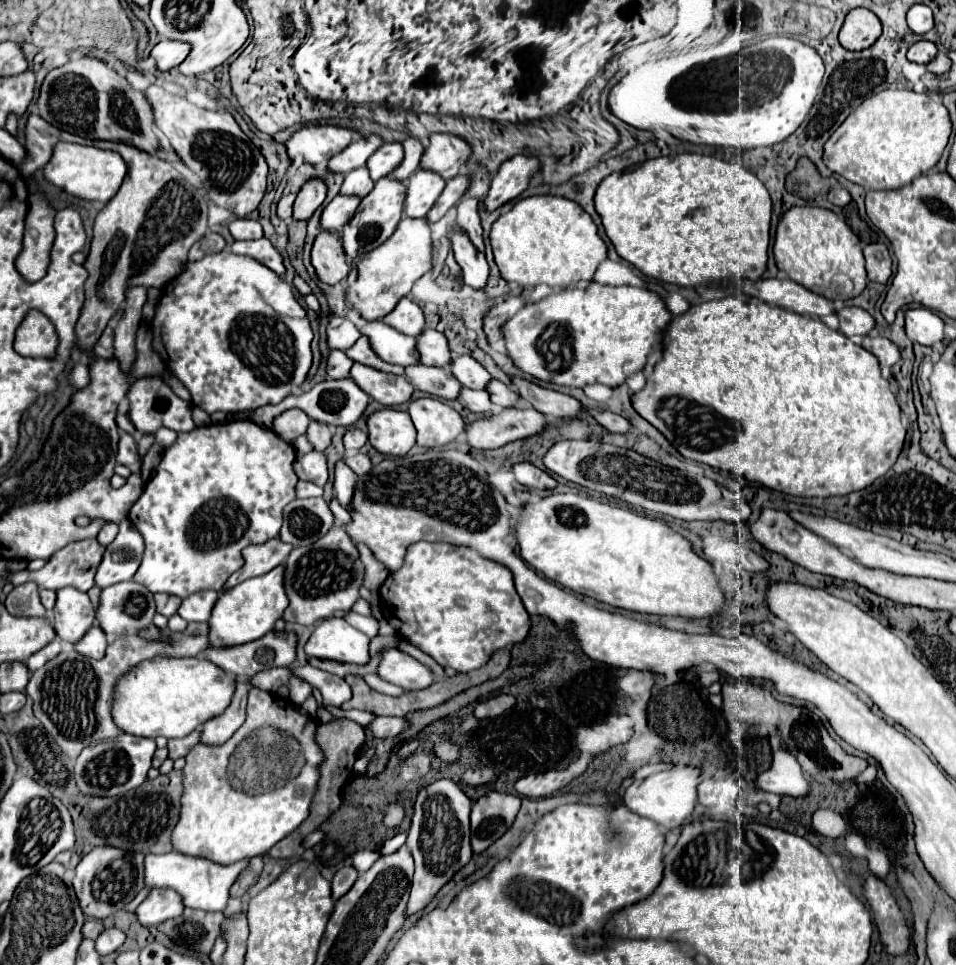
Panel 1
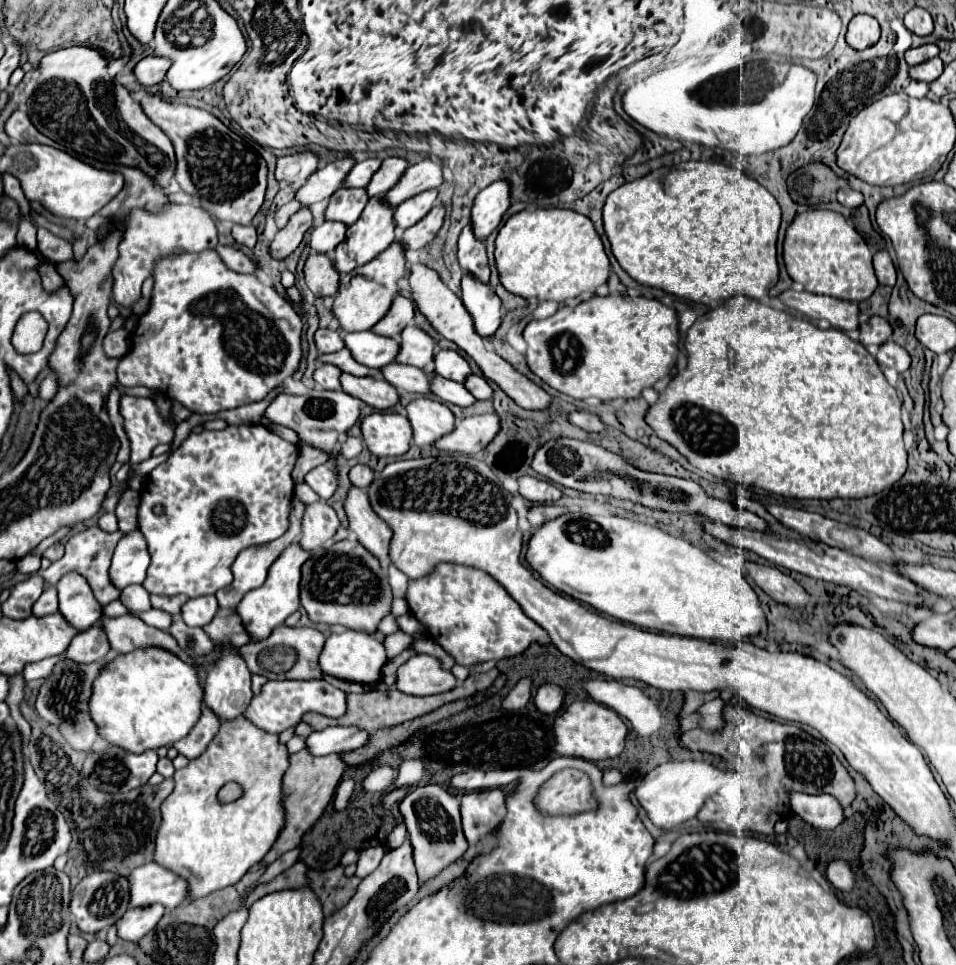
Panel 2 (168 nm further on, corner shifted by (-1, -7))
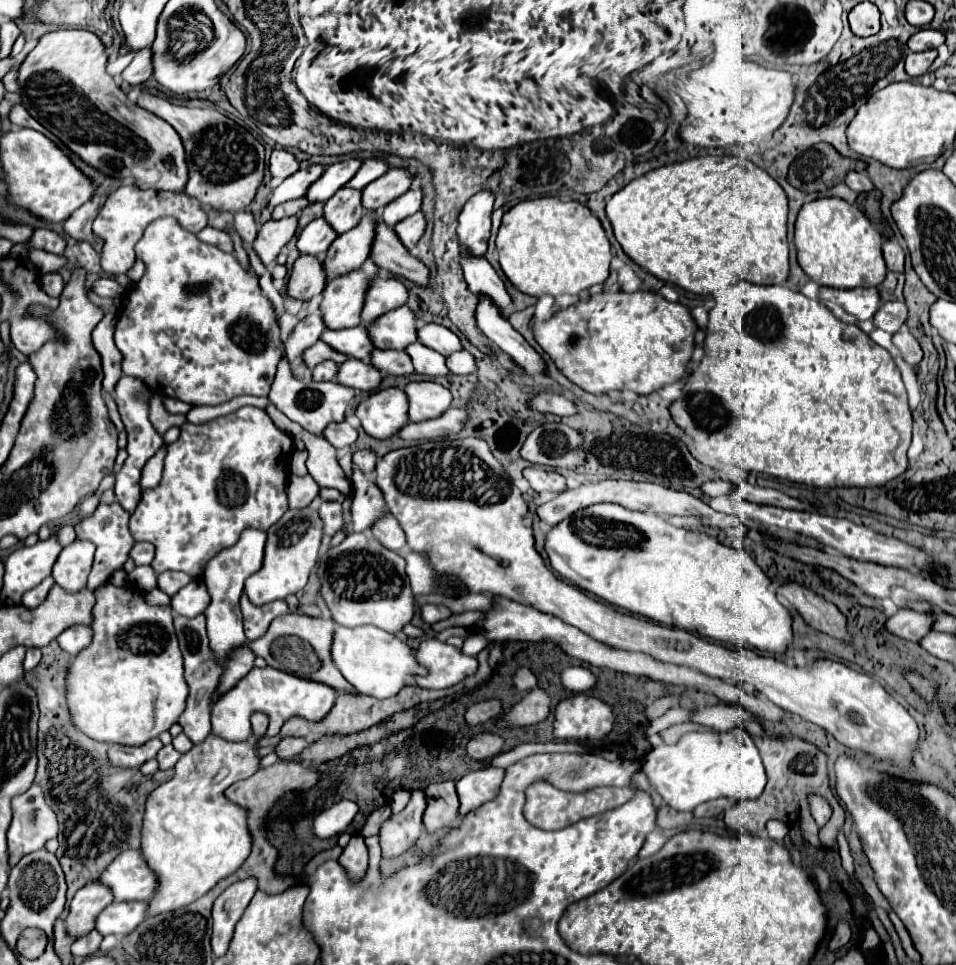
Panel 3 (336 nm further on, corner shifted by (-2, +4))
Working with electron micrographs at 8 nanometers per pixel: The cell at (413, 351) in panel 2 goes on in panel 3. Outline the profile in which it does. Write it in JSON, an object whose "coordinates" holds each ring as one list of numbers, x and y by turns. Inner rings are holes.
{"coordinates":[[403,305,373,321,369,325,369,339,377,349,405,349,417,341,417,327,413,311]]}

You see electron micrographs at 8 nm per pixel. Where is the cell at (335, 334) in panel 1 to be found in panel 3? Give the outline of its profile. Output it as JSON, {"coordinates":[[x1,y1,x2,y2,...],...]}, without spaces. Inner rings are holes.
{"coordinates":[[313,311,305,319,301,319,285,341,285,351,287,351,289,361,293,361,297,355,301,355,301,351,305,351,305,347,311,347,319,339,323,329,325,329,325,323,323,323,319,311]]}

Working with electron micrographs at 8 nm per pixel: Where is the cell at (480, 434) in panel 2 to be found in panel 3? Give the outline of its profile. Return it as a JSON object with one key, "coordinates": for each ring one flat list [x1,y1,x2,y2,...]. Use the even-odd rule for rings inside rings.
{"coordinates":[[447,409,443,415,439,415,437,419,427,419,421,423,407,423,405,427,401,427,401,431,397,433,401,439,435,439,435,437,445,437,449,433,457,433,463,429,467,421,467,411,465,409]]}

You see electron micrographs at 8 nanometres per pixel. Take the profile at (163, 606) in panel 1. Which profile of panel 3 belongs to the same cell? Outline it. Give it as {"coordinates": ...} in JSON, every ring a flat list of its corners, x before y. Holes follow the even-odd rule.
{"coordinates":[[163,571,163,573,159,573,159,589,165,591,169,597,173,597,175,591,185,587,189,581,191,581,191,575,185,575,181,571]]}

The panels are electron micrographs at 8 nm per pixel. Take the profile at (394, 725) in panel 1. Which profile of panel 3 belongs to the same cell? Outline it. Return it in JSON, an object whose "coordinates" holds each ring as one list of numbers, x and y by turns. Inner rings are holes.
{"coordinates":[[289,737,289,739,281,739,273,751,275,751,277,759,291,759,291,757,299,755,307,745,309,745,307,739,291,739]]}

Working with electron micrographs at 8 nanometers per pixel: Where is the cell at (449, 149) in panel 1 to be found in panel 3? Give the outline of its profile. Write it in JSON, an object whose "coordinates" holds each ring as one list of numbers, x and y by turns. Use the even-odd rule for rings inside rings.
{"coordinates":[[391,169,383,177,371,181,363,191,361,191,361,205,369,211,381,209,411,187,411,173,407,169]]}

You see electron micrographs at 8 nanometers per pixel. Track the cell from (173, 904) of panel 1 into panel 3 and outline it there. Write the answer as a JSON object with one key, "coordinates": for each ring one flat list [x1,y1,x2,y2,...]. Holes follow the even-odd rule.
{"coordinates":[[127,901,127,903,111,903,97,915,95,929,101,935,129,935,143,919,145,919,147,903]]}

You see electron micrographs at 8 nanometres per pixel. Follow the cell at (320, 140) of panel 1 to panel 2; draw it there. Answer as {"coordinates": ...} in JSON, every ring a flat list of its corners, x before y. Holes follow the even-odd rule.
{"coordinates":[[304,150,278,158,276,180,288,180,294,186,302,186,320,168,320,156,316,152]]}

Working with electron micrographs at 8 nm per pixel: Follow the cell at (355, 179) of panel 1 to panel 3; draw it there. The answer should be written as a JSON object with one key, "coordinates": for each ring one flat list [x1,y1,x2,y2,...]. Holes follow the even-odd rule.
{"coordinates":[[341,189,341,191,337,191,325,203,325,215,323,217,333,227,333,231,337,235,343,235,349,229,353,229,363,217,361,191,357,191,357,189]]}

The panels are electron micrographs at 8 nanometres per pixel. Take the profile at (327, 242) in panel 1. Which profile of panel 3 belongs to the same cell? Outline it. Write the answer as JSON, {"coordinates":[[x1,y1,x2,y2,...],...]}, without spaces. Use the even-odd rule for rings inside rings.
{"coordinates":[[301,255,293,263,287,283,287,295,299,301,309,301,325,289,325,283,327,279,325,279,323,263,317,257]]}

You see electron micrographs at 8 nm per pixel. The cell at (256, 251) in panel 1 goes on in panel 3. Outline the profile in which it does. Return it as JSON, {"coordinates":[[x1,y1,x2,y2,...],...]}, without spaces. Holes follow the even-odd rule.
{"coordinates":[[205,227,205,231,199,231,199,233,197,233,197,239,203,241,203,243,209,243,209,245,215,245,215,247,219,247,219,249,225,251,225,253,231,253,231,251,233,251,233,241,231,241,231,237,229,237,225,231,221,231,221,229]]}

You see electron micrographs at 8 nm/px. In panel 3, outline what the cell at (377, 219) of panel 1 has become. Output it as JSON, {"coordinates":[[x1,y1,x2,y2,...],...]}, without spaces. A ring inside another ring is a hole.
{"coordinates":[[369,215,361,219,361,223,355,229,337,237,331,243,327,257,323,261,327,279,357,271,363,265,363,261,369,257,373,233,375,233,375,219]]}

